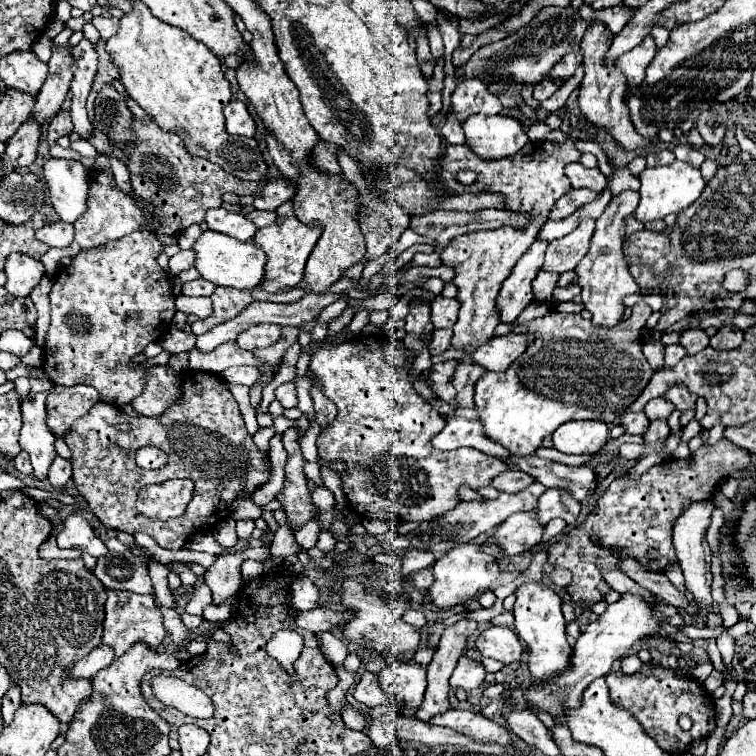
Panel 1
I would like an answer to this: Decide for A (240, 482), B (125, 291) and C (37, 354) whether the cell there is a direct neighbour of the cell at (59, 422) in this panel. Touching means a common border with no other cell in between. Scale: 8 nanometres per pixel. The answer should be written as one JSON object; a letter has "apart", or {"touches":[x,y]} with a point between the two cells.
{"A":{"touches":[79,418]},"B":{"touches":[83,384]},"C":"apart"}

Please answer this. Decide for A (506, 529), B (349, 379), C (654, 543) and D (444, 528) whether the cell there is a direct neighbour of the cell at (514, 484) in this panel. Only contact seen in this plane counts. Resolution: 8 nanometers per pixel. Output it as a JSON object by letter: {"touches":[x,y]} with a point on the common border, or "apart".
{"A":"apart","B":{"touches":[498,475]},"C":"apart","D":{"touches":[517,492]}}

